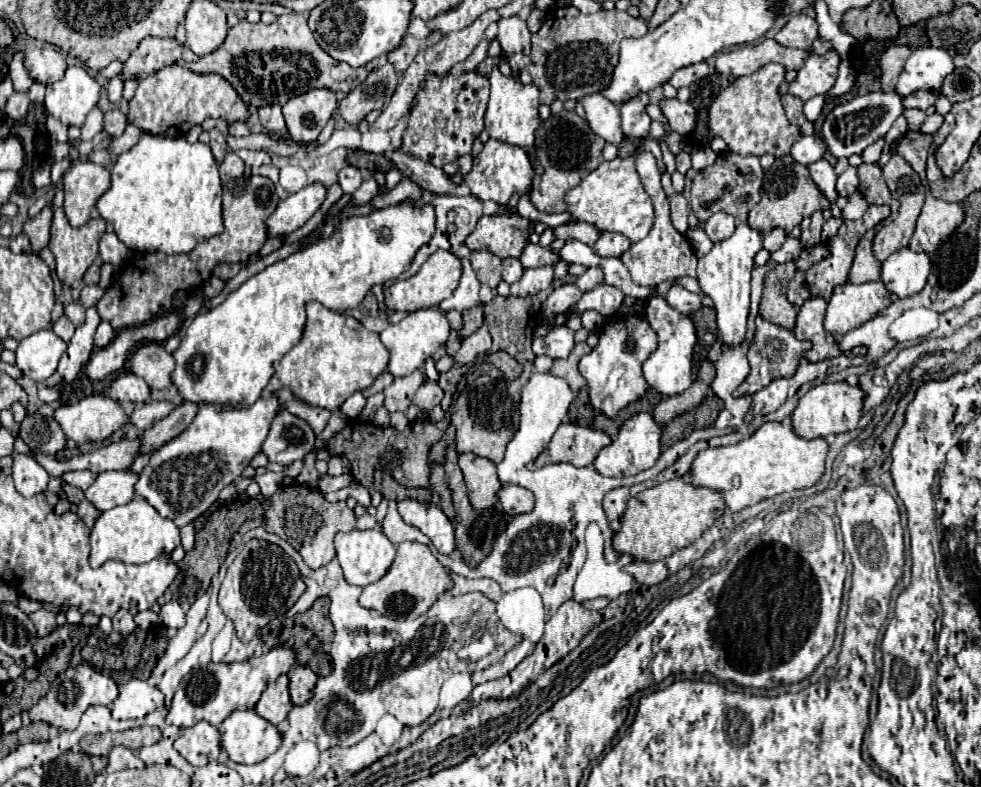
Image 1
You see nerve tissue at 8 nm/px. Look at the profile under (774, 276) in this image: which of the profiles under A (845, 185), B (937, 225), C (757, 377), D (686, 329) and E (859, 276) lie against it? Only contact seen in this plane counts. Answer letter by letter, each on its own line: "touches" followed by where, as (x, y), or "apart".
A: apart
B: apart
C: touches (773, 323)
D: apart
E: apart

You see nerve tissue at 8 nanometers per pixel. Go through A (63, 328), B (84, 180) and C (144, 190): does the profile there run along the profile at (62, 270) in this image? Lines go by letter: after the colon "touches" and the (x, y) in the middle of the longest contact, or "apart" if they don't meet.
A: apart
B: touches (69, 221)
C: touches (102, 218)

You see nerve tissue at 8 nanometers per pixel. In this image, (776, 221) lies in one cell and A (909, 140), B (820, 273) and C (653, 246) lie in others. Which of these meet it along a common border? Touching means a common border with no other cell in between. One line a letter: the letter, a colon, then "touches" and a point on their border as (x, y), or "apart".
A: apart
B: apart
C: apart

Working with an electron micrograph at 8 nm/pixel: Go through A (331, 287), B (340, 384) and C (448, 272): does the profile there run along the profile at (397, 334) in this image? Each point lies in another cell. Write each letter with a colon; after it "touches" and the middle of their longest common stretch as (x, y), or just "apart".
A: apart
B: touches (387, 350)
C: touches (423, 308)

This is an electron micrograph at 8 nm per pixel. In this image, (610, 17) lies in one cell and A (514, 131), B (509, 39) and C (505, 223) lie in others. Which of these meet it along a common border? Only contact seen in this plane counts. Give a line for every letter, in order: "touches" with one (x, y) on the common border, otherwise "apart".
A: touches (529, 84)
B: touches (530, 45)
C: apart

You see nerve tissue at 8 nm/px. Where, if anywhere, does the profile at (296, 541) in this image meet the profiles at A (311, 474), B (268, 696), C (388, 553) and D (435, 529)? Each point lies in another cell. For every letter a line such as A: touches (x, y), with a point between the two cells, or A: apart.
A: touches (302, 484)
B: apart
C: touches (334, 538)
D: apart

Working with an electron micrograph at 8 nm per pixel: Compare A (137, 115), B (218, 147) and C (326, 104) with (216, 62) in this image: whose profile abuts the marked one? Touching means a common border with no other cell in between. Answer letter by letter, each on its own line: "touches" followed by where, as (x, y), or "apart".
A: touches (217, 74)
B: apart
C: touches (307, 92)

